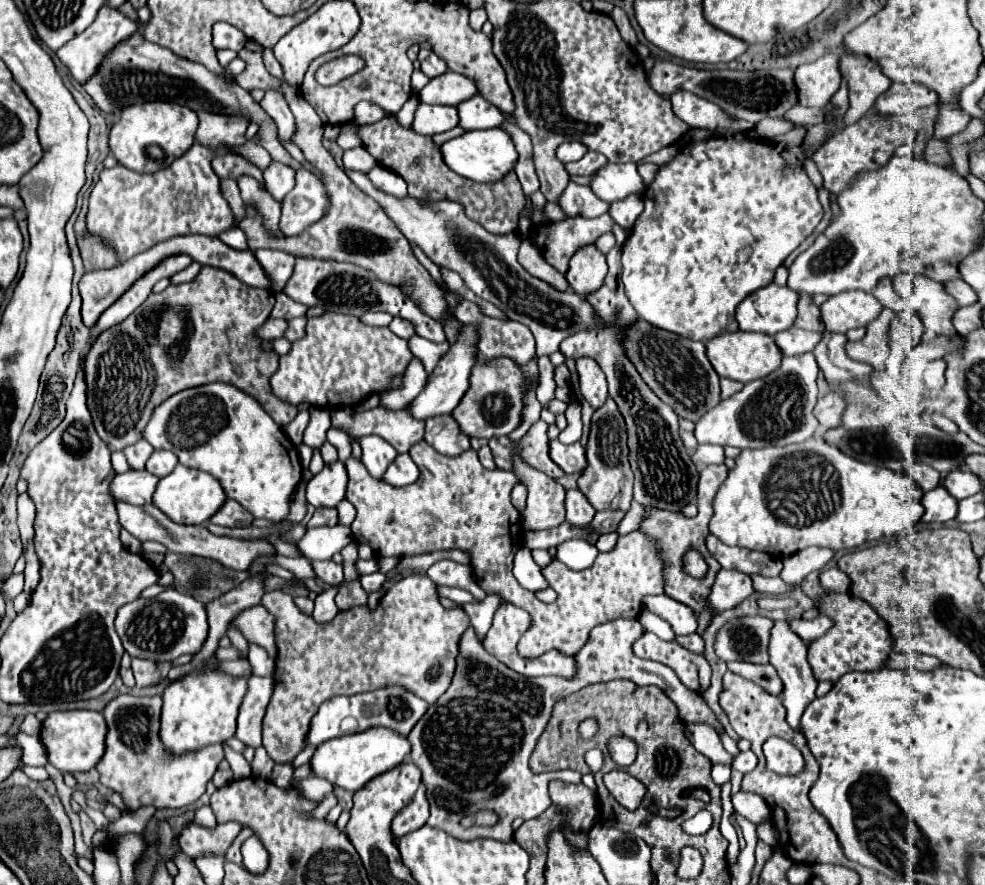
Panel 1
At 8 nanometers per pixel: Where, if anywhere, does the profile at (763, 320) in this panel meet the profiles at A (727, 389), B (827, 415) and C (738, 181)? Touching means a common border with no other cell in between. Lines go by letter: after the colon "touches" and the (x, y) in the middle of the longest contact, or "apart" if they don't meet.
A: apart
B: apart
C: touches (743, 299)

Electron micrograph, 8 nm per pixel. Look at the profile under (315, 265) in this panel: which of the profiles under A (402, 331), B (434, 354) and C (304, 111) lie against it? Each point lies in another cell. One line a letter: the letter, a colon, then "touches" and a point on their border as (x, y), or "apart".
A: touches (408, 321)
B: touches (430, 340)
C: touches (351, 263)

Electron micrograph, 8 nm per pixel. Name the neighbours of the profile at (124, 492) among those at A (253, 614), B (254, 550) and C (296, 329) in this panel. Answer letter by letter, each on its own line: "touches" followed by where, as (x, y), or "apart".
A: apart
B: touches (133, 503)
C: apart

